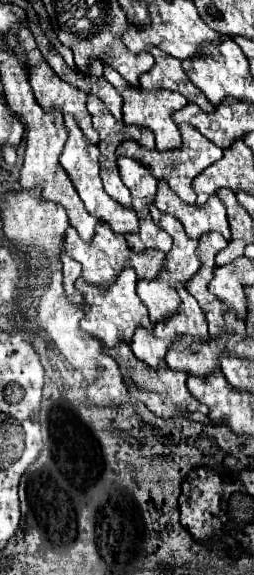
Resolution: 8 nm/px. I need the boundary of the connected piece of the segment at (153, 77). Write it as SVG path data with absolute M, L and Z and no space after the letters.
M151 50L151 54L155 56L155 66L139 78L139 84L143 90L153 90L153 88L175 90L175 92L181 92L189 102L197 104L203 112L215 110L215 106L211 106L211 102L203 98L203 92L187 78L179 58L171 58L163 50Z

